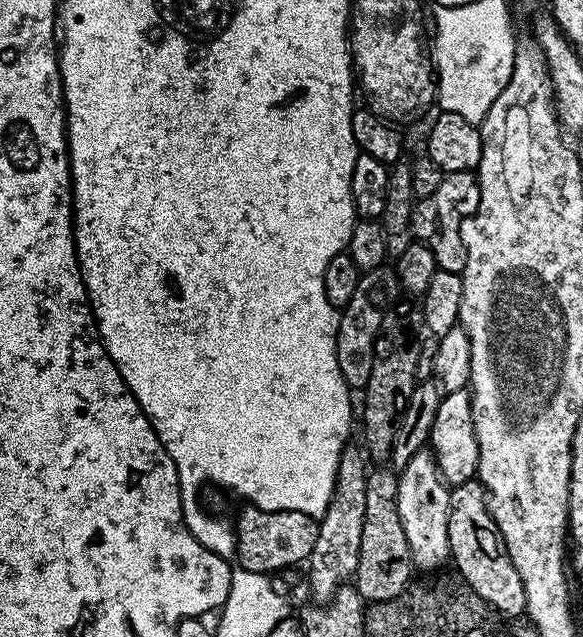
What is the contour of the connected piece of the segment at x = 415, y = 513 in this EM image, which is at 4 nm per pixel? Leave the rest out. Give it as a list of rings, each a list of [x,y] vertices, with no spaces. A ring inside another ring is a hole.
[[[433,452],[412,455],[412,459],[408,459],[408,467],[398,473],[398,510],[400,523],[404,523],[404,539],[408,539],[413,568],[441,570],[445,566],[442,564],[451,560],[448,543],[450,489],[442,480]]]

